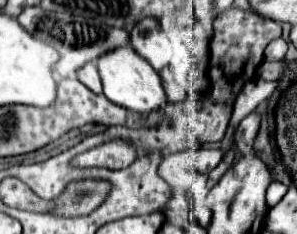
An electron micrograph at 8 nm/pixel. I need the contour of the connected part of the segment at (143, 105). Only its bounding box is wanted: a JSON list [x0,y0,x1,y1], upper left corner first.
[98,46,166,114]

